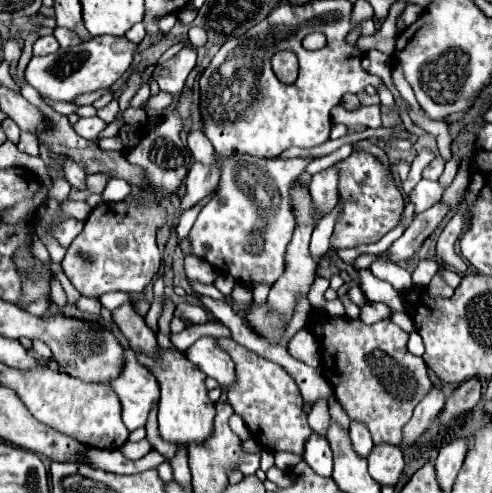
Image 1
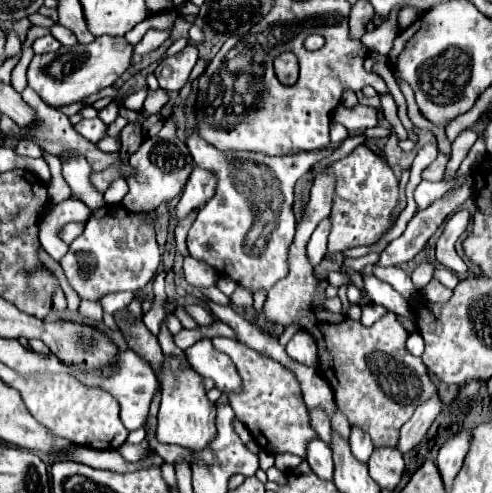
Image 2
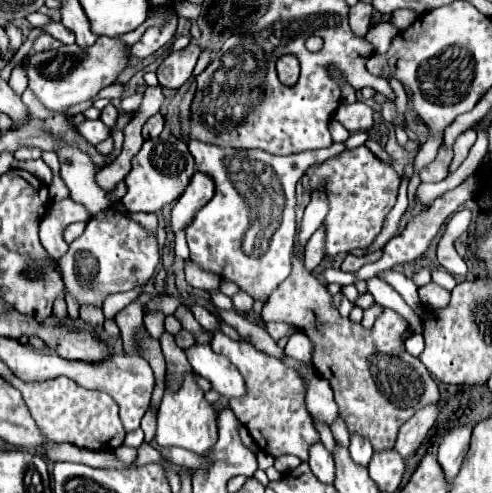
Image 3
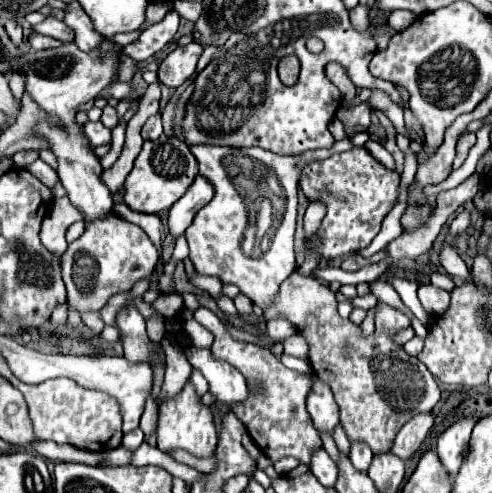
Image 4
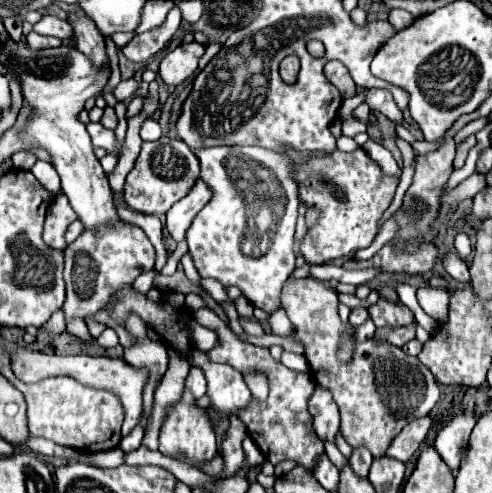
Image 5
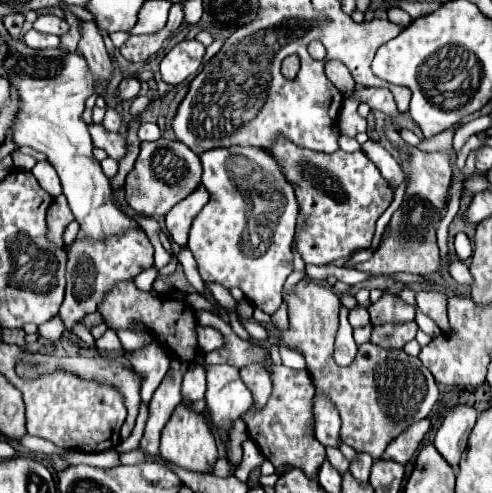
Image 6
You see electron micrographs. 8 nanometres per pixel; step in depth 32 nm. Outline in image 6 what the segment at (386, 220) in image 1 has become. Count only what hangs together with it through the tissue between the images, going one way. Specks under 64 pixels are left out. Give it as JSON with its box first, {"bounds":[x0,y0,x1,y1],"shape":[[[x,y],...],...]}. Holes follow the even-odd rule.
{"bounds":[272,138,394,266],"shape":[[[280,138],[280,140],[276,140],[272,154],[278,156],[278,160],[284,164],[284,172],[288,172],[288,180],[292,180],[292,184],[296,186],[296,198],[298,198],[298,204],[306,218],[304,230],[296,236],[298,254],[302,256],[302,260],[306,264],[318,264],[318,266],[332,264],[336,260],[350,258],[356,250],[370,248],[372,238],[374,238],[376,220],[390,206],[394,188],[380,174],[378,166],[362,150],[356,150],[352,154],[342,152],[342,150],[336,150],[332,154],[322,154],[322,152],[312,152],[306,148],[296,148],[296,146],[288,144],[288,140]]]}

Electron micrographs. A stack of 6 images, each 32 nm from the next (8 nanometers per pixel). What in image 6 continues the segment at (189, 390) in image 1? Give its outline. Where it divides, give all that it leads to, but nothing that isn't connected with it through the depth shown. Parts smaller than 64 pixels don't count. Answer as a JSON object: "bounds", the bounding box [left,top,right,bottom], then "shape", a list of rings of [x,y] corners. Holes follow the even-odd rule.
{"bounds":[160,400,218,474],"shape":[[[182,400],[176,406],[176,410],[172,412],[170,420],[166,422],[166,426],[162,430],[162,436],[160,436],[160,456],[164,460],[174,462],[174,464],[178,464],[182,468],[188,468],[188,470],[196,470],[196,472],[204,472],[204,474],[208,474],[212,470],[212,464],[218,458],[218,450],[216,450],[216,440],[214,440],[212,428],[206,422],[204,414],[194,412],[190,408],[188,400]]]}

